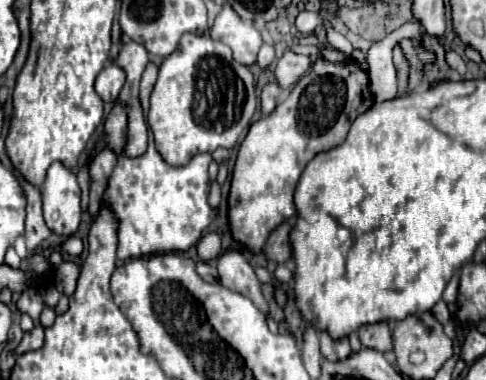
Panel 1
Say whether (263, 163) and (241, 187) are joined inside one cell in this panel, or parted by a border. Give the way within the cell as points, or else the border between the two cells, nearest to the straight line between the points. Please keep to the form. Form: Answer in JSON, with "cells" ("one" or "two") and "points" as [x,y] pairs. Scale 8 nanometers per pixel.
{"cells":"one","points":[[242,183]]}

